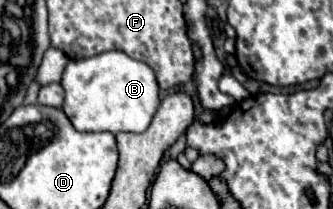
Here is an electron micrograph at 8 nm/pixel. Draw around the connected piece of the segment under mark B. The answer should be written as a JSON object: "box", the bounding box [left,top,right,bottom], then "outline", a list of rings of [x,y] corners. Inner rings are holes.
{"box":[60,52,160,132],"outline":[[[102,52],[86,60],[70,60],[60,84],[66,92],[62,110],[80,132],[144,132],[160,104],[154,70],[124,52]]]}

